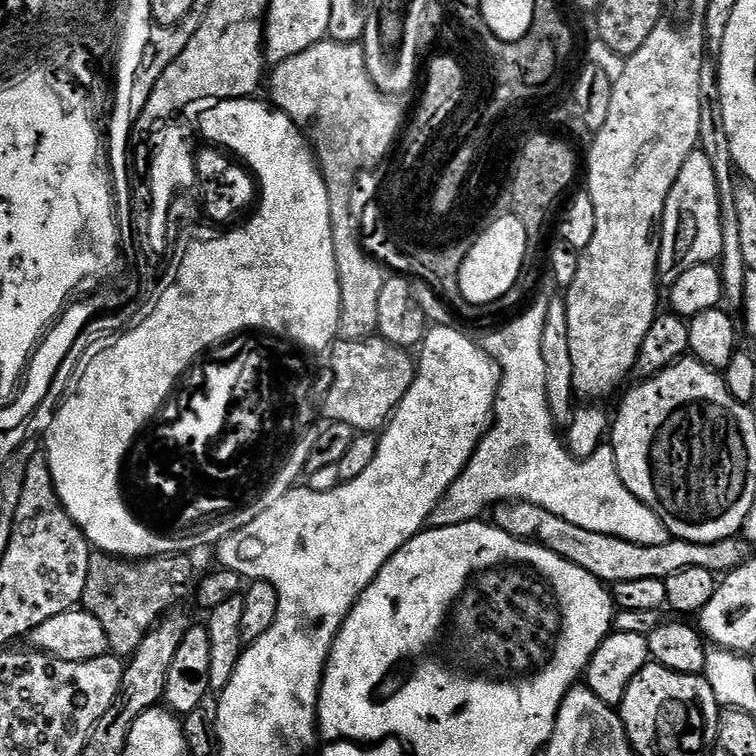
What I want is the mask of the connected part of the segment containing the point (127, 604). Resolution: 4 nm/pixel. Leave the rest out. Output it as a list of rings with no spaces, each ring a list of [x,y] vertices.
[[[107,554],[93,555],[86,574],[82,607],[94,614],[106,630],[109,649],[121,658],[132,655],[161,616],[173,607],[176,588],[184,588],[192,576],[187,555],[153,556],[146,560],[117,558]]]

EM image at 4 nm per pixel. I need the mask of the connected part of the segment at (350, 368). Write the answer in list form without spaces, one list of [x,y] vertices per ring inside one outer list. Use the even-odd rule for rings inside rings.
[[[380,335],[365,336],[362,340],[337,339],[335,357],[336,384],[328,398],[328,410],[340,416],[357,433],[376,432],[392,418],[406,390],[416,377],[416,364],[405,349],[386,342]]]

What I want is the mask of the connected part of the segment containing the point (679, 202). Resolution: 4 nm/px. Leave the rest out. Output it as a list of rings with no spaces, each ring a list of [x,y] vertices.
[[[689,162],[682,166],[670,194],[666,198],[664,218],[660,225],[660,257],[656,267],[659,283],[670,286],[690,266],[708,266],[719,261],[722,250],[720,199],[714,170],[708,163]]]

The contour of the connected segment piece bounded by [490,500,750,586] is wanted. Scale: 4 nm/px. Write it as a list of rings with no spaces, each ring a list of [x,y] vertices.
[[[509,500],[506,504],[495,505],[491,509],[490,520],[497,528],[506,530],[506,534],[519,540],[529,540],[532,544],[540,544],[546,550],[566,558],[566,562],[582,566],[582,570],[594,574],[594,578],[604,581],[608,586],[618,582],[631,582],[637,578],[658,578],[664,581],[670,574],[678,574],[678,570],[687,568],[727,574],[744,563],[750,555],[749,545],[740,538],[709,544],[675,538],[669,538],[661,544],[635,544],[626,538],[598,534],[598,530],[582,530],[582,526],[574,526],[574,522],[566,522],[566,518],[550,514],[550,510],[542,510],[540,506],[521,500]]]

